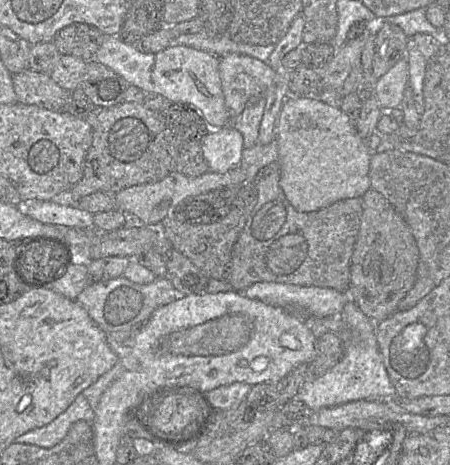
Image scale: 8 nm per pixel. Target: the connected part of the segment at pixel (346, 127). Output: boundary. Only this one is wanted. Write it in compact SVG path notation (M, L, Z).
M289 96L280 111L275 136L280 187L297 211L316 211L343 199L361 198L371 188L369 167L373 152L339 106Z

